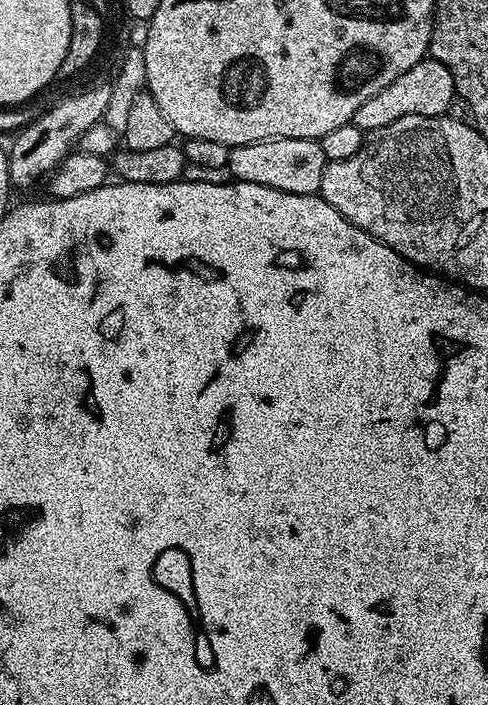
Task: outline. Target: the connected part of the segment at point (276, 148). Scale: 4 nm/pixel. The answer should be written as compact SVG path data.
M278 138L277 140L257 140L254 144L238 144L231 149L226 168L232 171L233 181L254 182L264 180L262 186L290 194L317 195L322 186L325 158L319 140L300 144L302 138Z

